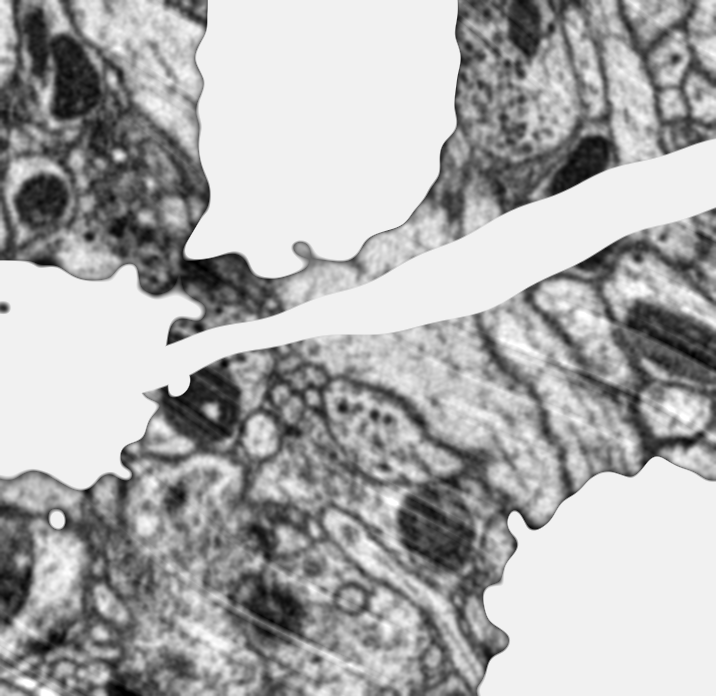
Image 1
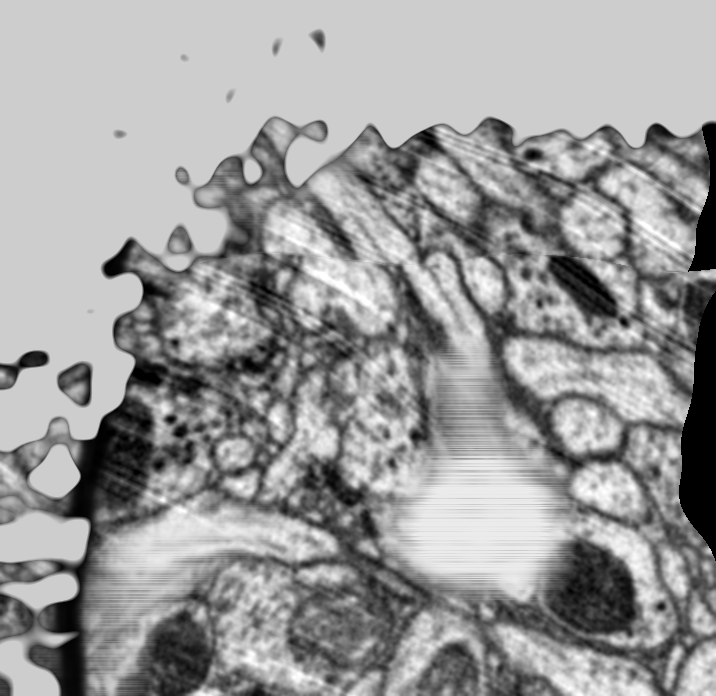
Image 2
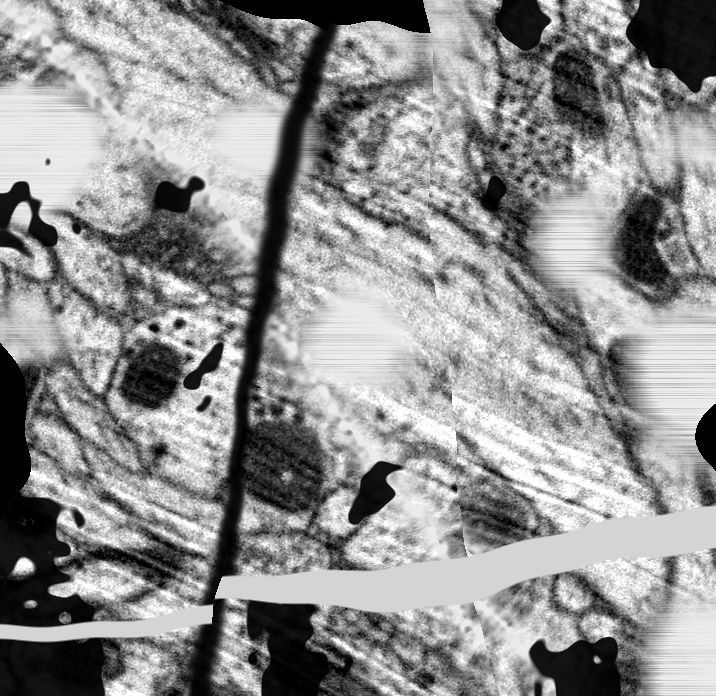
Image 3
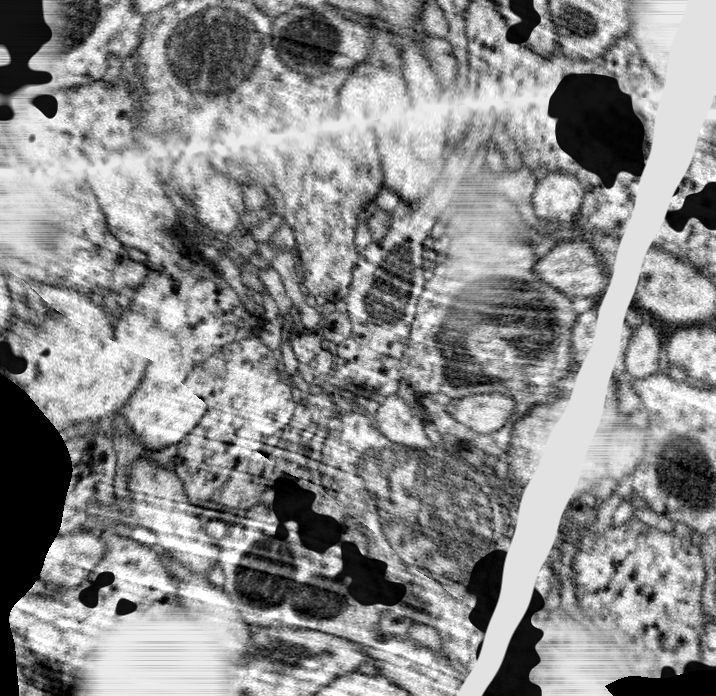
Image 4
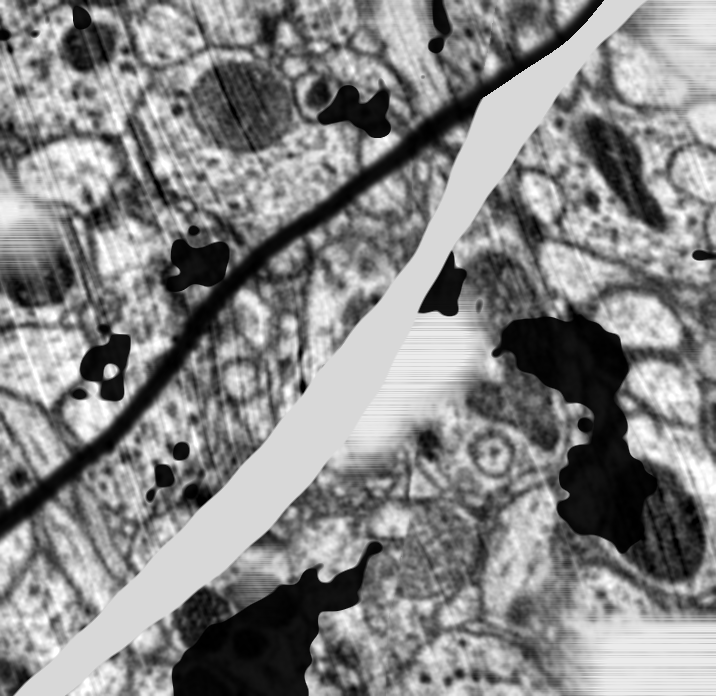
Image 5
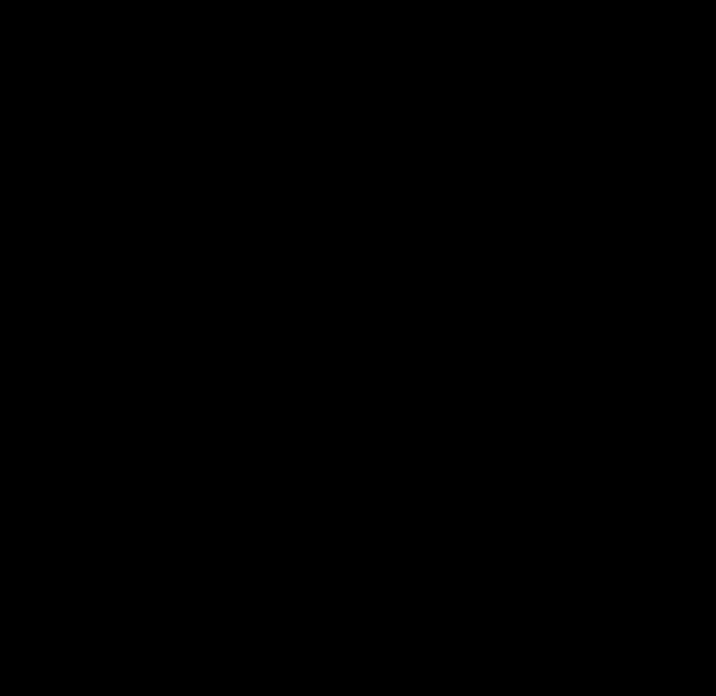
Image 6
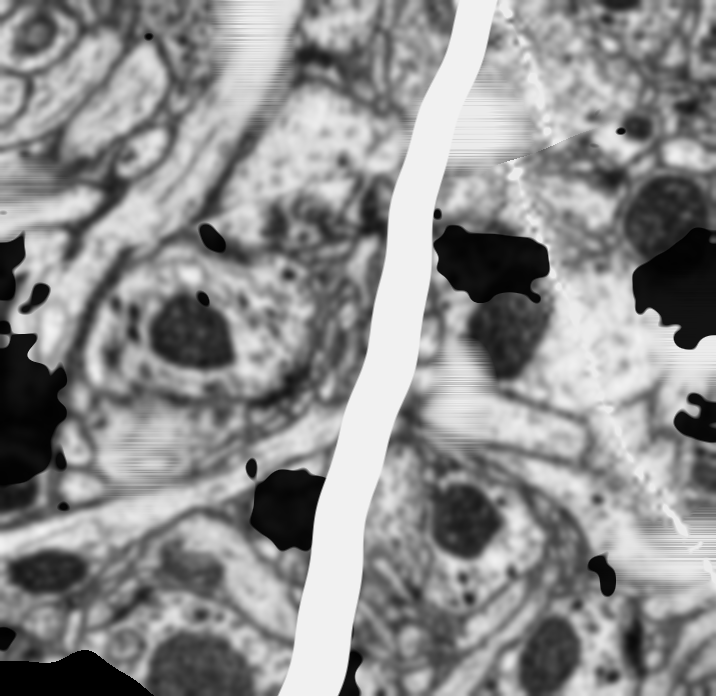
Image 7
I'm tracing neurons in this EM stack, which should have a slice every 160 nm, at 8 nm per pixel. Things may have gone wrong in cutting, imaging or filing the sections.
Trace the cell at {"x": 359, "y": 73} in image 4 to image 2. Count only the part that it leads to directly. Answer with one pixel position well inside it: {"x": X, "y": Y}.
{"x": 343, "y": 273}

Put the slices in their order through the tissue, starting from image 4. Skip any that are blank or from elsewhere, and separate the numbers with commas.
4, 5, 2, 7, 1, 3

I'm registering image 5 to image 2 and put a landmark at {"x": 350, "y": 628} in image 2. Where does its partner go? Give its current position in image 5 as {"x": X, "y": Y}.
{"x": 438, "y": 552}

